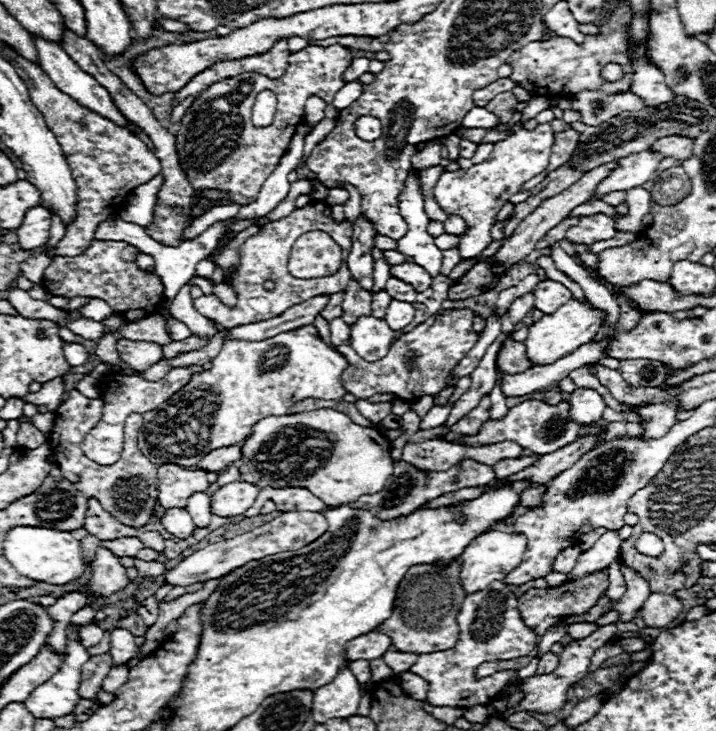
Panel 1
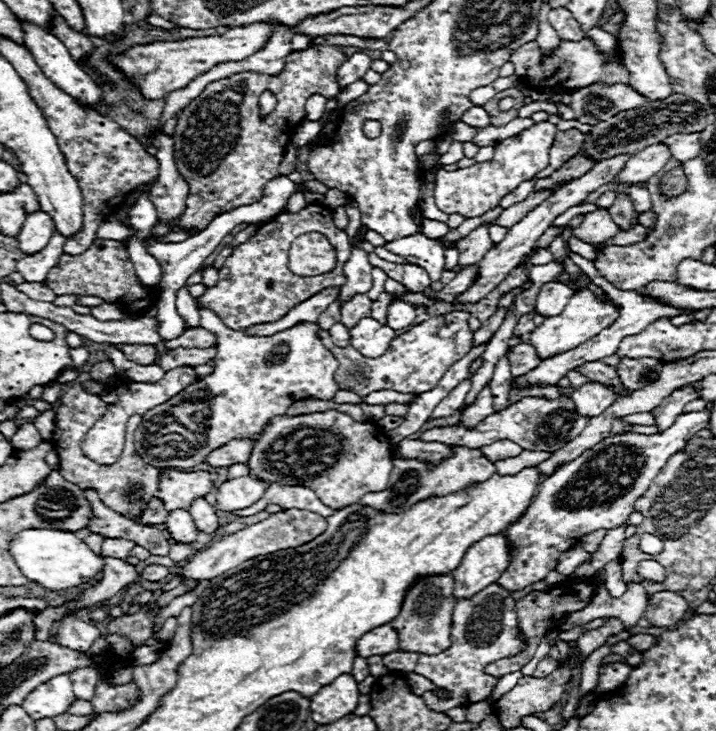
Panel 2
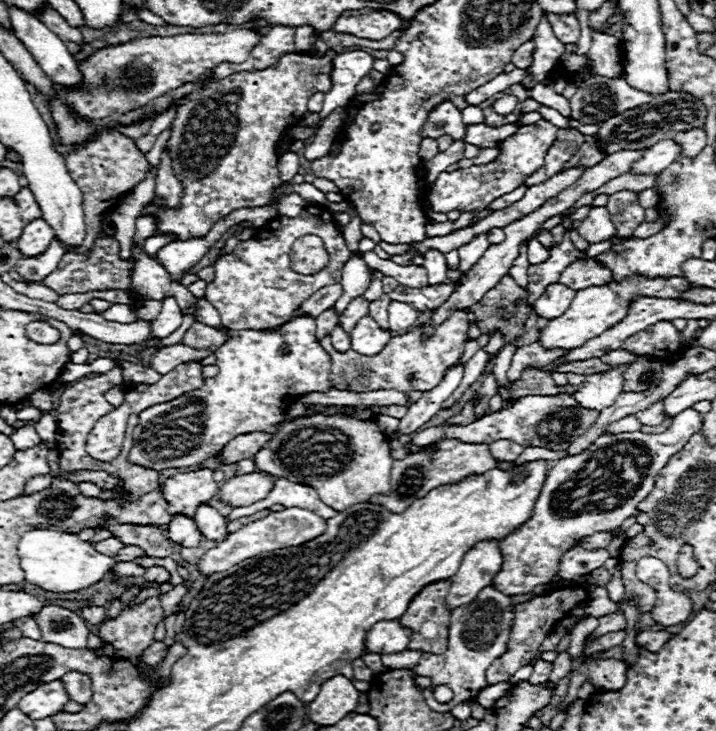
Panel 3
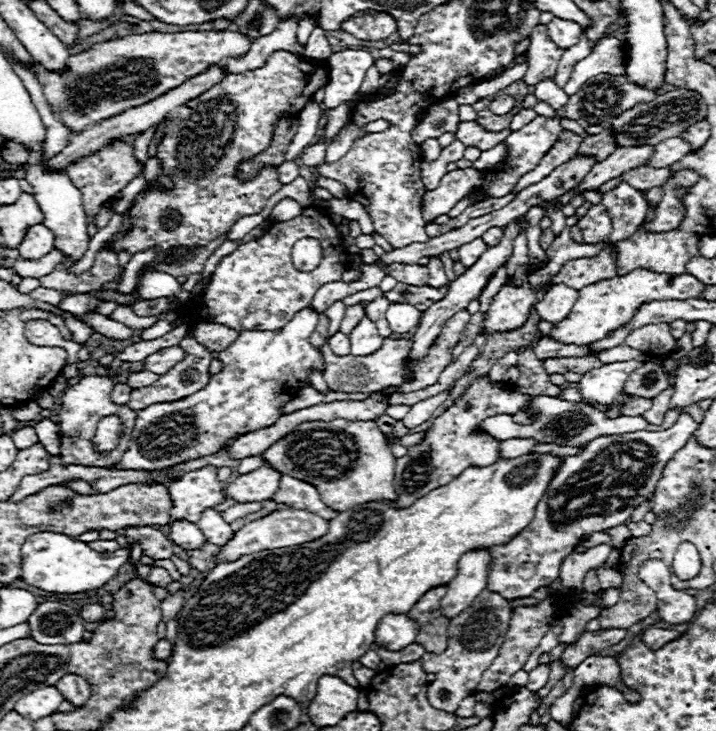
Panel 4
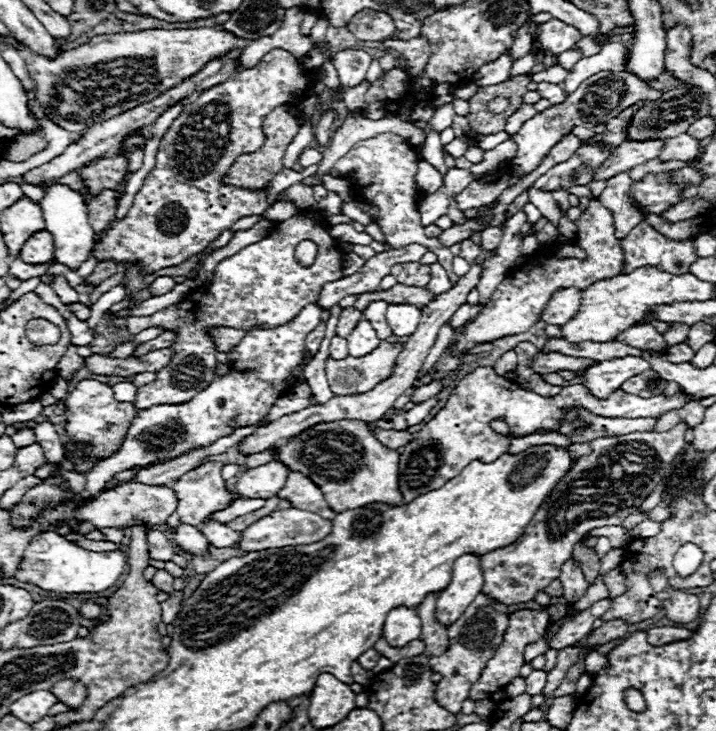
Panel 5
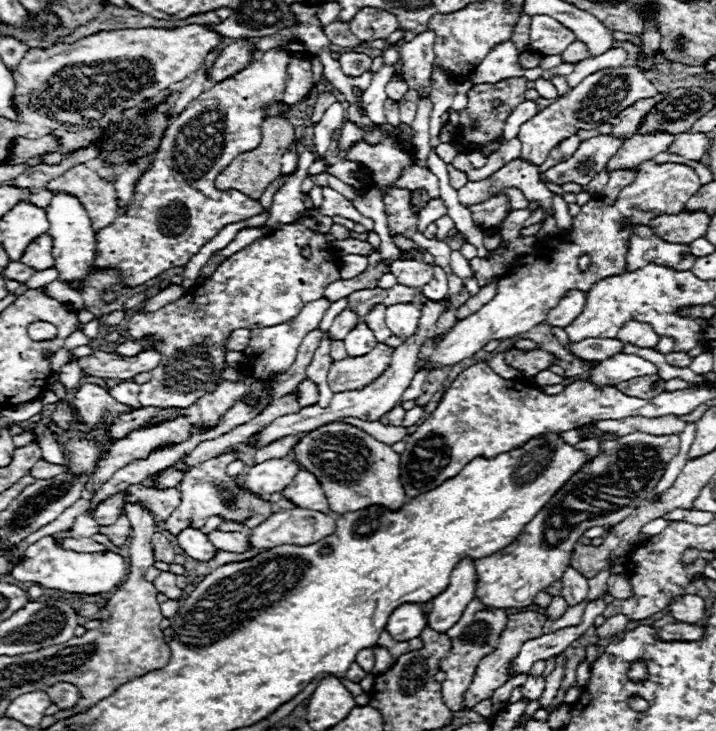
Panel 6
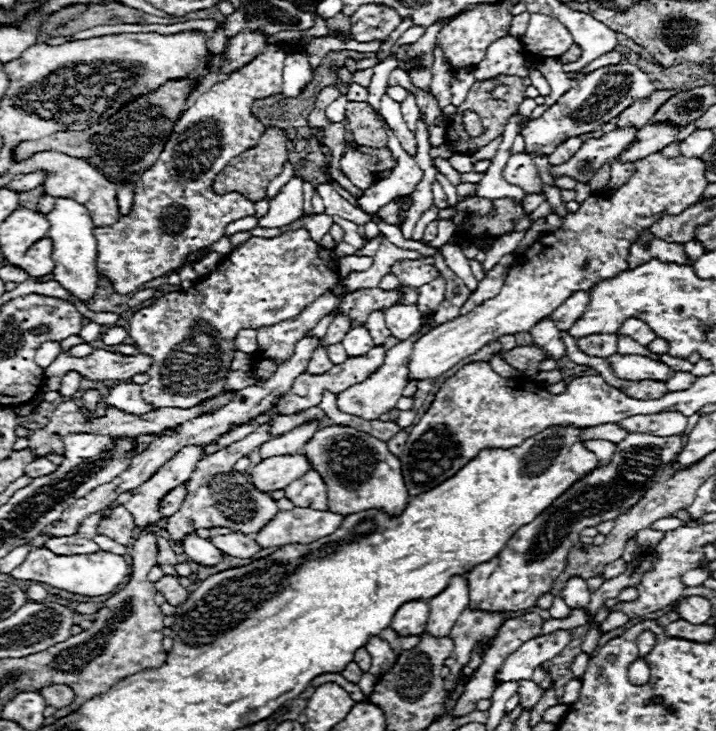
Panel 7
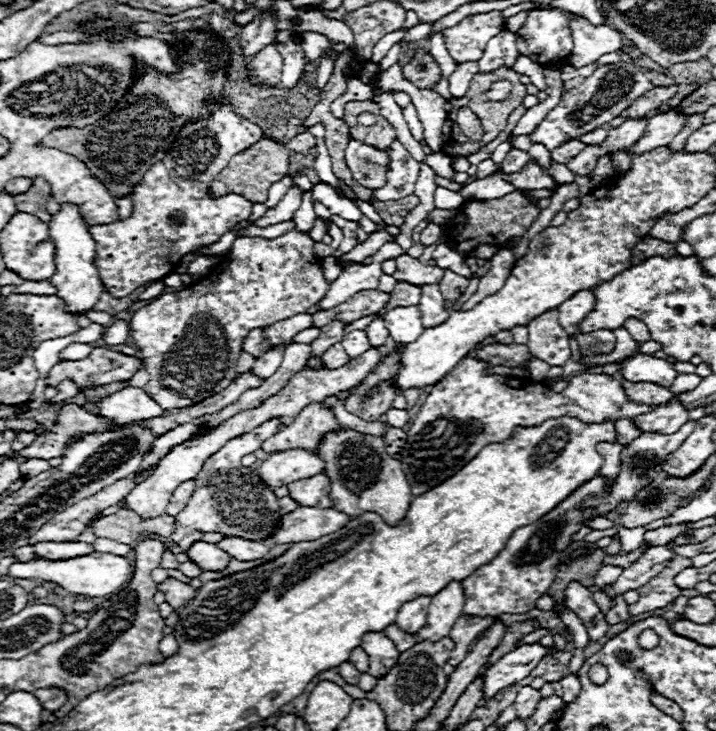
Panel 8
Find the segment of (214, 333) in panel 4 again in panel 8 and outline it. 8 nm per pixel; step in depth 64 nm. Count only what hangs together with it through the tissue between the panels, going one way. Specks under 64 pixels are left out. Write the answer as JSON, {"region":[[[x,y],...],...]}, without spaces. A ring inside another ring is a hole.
{"region":[[[260,328],[248,332],[248,336],[246,336],[246,340],[244,340],[244,352],[252,354],[252,356],[256,356],[256,358],[262,356],[264,352],[268,352],[270,346],[272,346],[272,344],[268,344],[268,340],[262,336],[262,330],[260,330]]]}

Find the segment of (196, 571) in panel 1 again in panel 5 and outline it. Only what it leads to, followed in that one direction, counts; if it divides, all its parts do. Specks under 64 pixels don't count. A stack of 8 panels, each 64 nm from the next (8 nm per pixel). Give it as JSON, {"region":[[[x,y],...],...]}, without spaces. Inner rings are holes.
{"region":[[[288,508],[288,510],[276,510],[272,514],[268,514],[266,518],[250,524],[244,532],[242,532],[242,542],[238,544],[238,548],[246,550],[246,552],[254,552],[254,550],[268,550],[268,548],[280,548],[280,546],[300,546],[300,544],[312,544],[318,542],[322,538],[326,538],[332,532],[332,520],[322,518],[316,512],[308,512],[308,510],[300,510],[300,508]]]}

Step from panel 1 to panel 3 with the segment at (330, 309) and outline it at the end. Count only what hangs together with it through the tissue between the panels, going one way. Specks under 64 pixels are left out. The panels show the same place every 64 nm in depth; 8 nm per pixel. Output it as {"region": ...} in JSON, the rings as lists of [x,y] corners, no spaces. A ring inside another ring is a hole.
{"region":[[[328,310],[328,312],[322,312],[318,318],[316,318],[316,340],[320,342],[324,336],[330,334],[330,330],[338,324],[338,316]]]}

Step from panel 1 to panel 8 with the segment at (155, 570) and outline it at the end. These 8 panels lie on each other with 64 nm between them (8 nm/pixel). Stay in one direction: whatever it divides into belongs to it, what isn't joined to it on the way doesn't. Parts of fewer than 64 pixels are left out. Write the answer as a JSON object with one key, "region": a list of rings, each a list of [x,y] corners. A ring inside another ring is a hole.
{"region":[[[168,578],[166,582],[162,582],[162,584],[158,586],[158,590],[164,592],[166,602],[168,602],[174,610],[186,606],[186,604],[196,596],[196,588],[184,584],[184,582],[178,582],[178,580],[174,580],[174,578]]]}

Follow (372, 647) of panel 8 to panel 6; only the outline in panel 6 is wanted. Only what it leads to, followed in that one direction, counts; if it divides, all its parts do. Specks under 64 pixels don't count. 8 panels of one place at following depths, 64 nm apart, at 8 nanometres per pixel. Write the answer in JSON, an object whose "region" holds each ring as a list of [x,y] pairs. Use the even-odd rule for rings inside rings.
{"region":[[[374,646],[374,668],[372,668],[372,674],[382,674],[386,670],[390,670],[394,666],[394,658],[392,654],[386,650],[386,648],[380,648],[380,646]]]}

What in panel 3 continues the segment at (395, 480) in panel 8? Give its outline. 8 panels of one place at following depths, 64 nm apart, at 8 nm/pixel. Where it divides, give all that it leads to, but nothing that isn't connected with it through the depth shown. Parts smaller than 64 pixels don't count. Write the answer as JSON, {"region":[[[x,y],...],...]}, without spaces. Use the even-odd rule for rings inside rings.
{"region":[[[312,416],[288,422],[254,460],[262,472],[316,488],[320,500],[338,512],[358,502],[368,502],[374,494],[388,494],[394,462],[388,436],[374,420],[362,422],[346,416]]]}

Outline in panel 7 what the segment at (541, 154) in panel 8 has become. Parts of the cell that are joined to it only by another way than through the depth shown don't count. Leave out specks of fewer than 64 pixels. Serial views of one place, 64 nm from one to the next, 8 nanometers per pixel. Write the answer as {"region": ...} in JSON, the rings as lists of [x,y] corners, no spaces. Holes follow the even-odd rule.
{"region":[[[531,155],[531,158],[533,162],[536,164],[539,170],[540,177],[542,181],[546,184],[555,185],[554,179],[550,175],[550,169],[552,168],[552,165],[548,161],[548,156],[535,156]]]}

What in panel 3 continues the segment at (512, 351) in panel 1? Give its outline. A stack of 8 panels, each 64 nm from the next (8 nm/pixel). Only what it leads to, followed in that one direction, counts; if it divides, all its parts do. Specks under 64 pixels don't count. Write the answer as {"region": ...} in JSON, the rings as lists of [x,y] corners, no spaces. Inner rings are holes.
{"region":[[[538,342],[530,344],[530,346],[522,346],[516,350],[514,358],[512,358],[512,364],[510,364],[510,370],[508,370],[508,380],[514,382],[520,378],[522,370],[528,366],[528,364],[538,364],[538,366],[544,366],[544,364],[550,364],[550,360],[556,360],[560,356],[566,356],[570,350],[548,350],[548,356],[542,356],[542,346]]]}

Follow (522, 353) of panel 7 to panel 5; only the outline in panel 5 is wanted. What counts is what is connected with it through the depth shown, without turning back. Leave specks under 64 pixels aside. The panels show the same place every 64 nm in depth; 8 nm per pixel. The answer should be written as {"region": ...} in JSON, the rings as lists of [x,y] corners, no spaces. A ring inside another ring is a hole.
{"region":[[[510,350],[510,352],[502,354],[502,356],[496,360],[494,370],[496,370],[496,374],[504,374],[504,372],[508,372],[508,370],[516,370],[516,366],[518,366],[518,354],[516,354],[514,350]],[[538,352],[532,360],[532,370],[536,374],[548,374],[548,372],[556,372],[556,370],[580,370],[580,368],[590,368],[592,364],[596,364],[594,360],[584,360],[584,358],[572,358],[572,356],[564,356],[558,352],[550,352],[550,354],[542,354]]]}

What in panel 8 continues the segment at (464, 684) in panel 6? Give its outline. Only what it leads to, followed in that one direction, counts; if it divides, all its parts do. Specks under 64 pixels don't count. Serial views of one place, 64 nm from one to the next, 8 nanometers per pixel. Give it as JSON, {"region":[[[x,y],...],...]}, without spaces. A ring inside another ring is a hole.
{"region":[[[460,616],[450,632],[450,638],[454,640],[454,650],[450,652],[450,660],[448,664],[458,666],[466,654],[468,654],[468,646],[494,622],[494,618],[468,618],[468,616]]]}

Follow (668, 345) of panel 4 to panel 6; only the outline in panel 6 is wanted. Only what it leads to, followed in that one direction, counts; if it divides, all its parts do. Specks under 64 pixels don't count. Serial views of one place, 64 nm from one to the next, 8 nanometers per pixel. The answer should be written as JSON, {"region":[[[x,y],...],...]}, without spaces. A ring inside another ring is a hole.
{"region":[[[630,320],[628,324],[624,324],[624,328],[620,328],[616,338],[624,344],[630,342],[640,348],[654,348],[656,342],[660,340],[660,336],[650,328],[650,324],[638,322],[638,320]]]}

